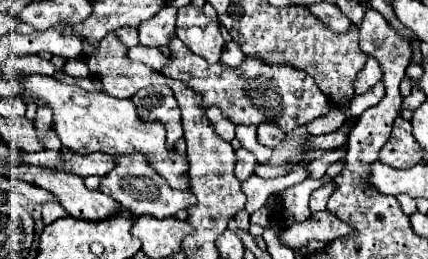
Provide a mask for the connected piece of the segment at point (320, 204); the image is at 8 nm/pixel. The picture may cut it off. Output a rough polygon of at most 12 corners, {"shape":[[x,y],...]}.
{"shape":[[332,183],[316,189],[311,194],[311,211],[324,211],[332,189]]}

